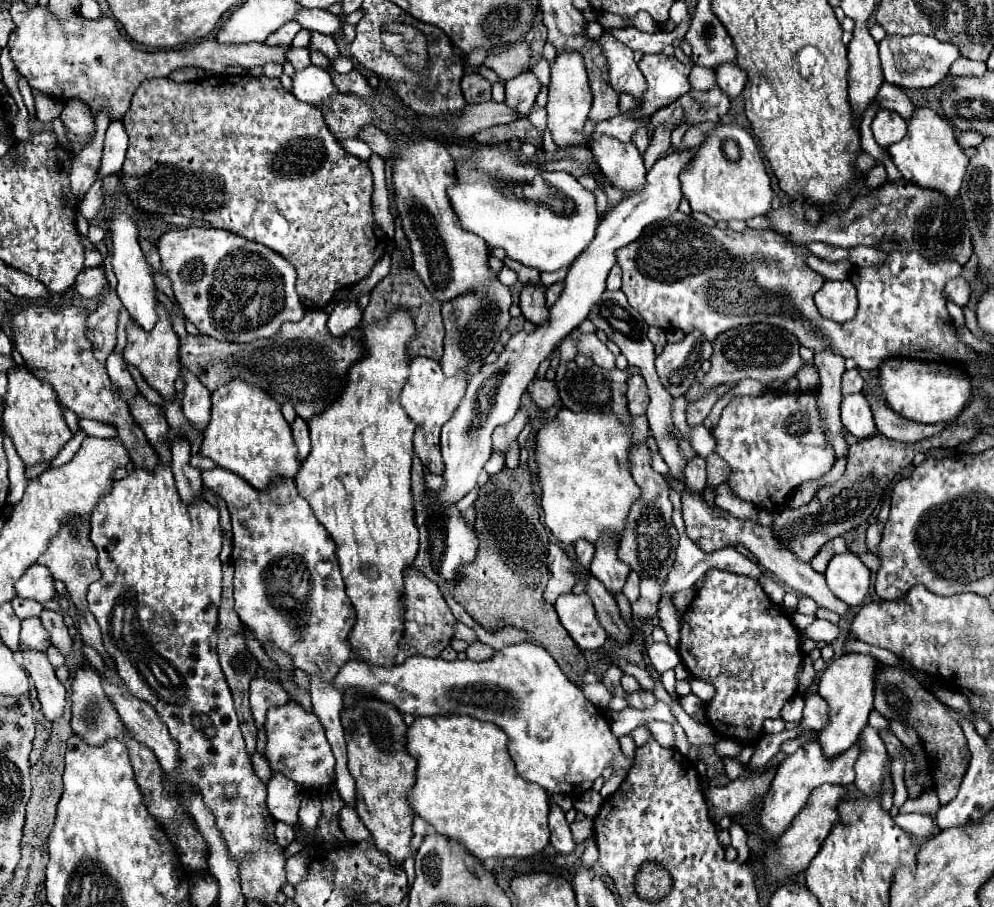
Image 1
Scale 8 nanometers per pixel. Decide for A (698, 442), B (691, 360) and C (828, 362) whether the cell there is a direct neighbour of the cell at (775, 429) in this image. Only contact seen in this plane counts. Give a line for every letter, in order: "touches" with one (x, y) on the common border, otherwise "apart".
A: touches (716, 441)
B: apart
C: touches (823, 426)

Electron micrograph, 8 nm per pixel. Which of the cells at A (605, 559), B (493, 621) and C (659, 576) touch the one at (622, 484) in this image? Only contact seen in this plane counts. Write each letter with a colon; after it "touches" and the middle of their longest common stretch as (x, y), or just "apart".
A: touches (609, 535)
B: touches (539, 501)
C: touches (635, 500)

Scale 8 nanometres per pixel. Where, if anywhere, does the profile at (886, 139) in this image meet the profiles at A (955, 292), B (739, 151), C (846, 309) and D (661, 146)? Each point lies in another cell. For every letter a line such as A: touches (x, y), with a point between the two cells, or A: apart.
A: apart
B: apart
C: apart
D: apart

